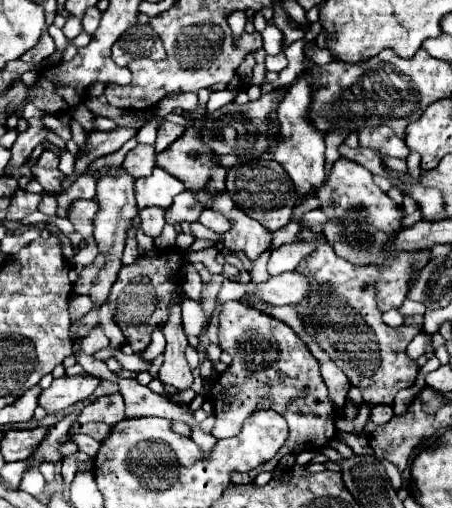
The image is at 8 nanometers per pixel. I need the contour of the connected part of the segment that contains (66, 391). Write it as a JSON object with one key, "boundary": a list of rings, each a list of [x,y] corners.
{"boundary":[[[85,375],[85,377],[61,377],[53,379],[51,387],[41,391],[37,403],[43,407],[47,413],[59,413],[67,409],[71,403],[81,401],[93,393],[97,387],[99,379]]]}

